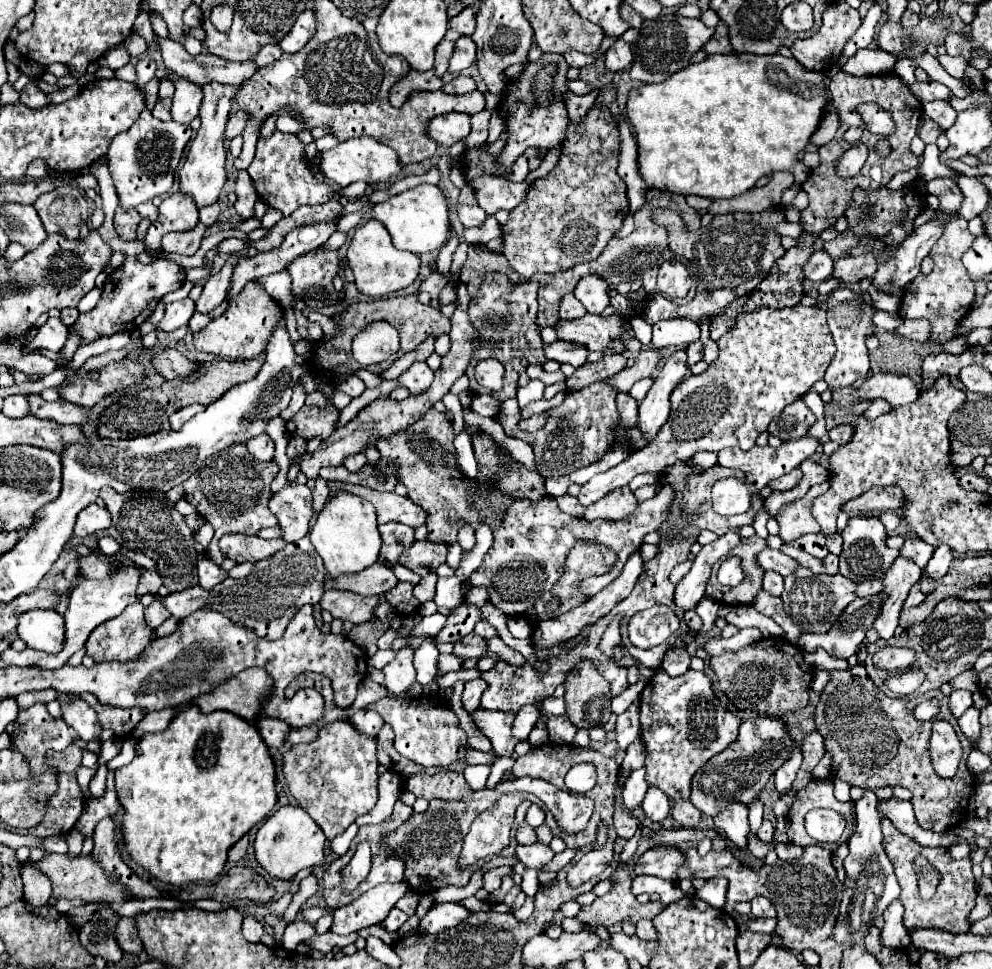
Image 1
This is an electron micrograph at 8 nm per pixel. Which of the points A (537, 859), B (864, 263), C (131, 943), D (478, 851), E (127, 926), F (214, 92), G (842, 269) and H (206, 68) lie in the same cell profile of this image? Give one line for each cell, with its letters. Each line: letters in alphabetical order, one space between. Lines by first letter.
A
B G
C E
D
F
H

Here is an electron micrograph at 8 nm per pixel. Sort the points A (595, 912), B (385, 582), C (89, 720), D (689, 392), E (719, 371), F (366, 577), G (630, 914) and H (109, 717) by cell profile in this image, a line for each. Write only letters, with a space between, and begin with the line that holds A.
A G
B F
C
D E
H

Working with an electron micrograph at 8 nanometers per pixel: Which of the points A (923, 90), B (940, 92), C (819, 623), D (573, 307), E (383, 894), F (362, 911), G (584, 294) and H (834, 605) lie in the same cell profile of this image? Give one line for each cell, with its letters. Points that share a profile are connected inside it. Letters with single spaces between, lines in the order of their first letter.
A B
C H
D
E F
G

